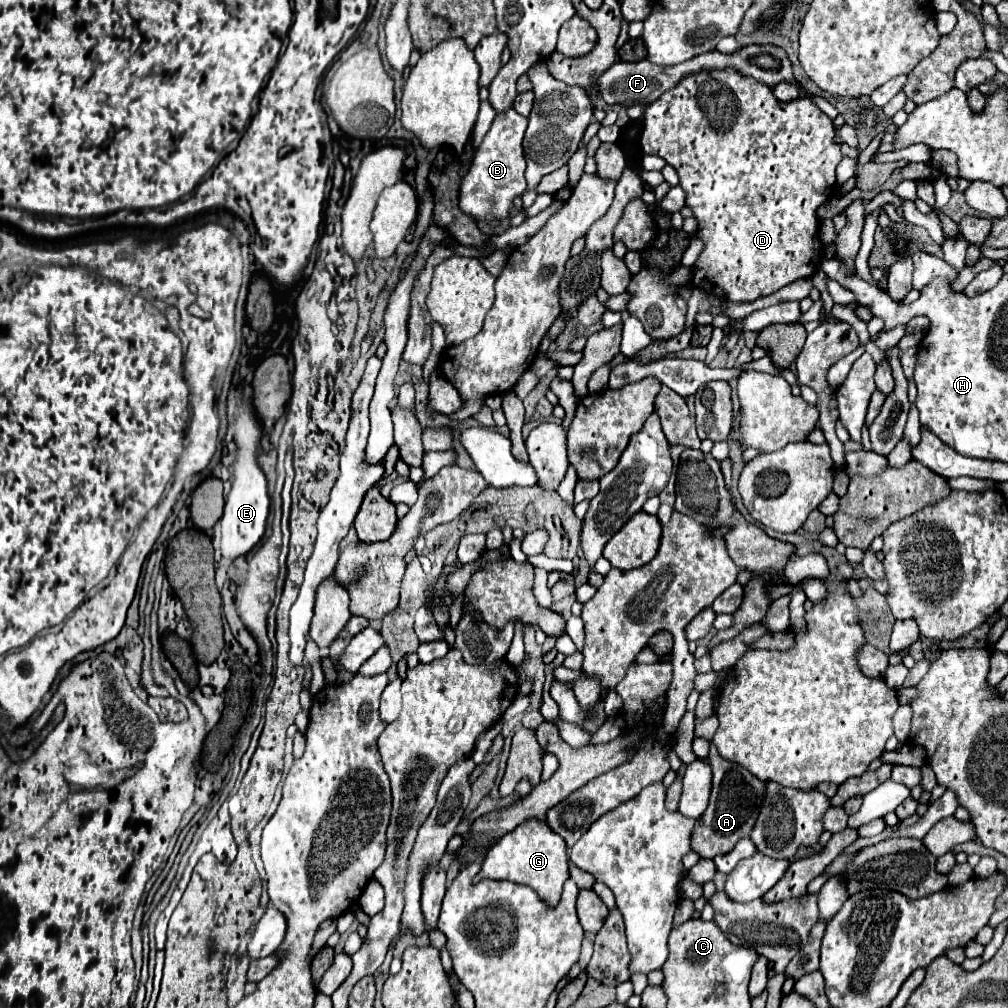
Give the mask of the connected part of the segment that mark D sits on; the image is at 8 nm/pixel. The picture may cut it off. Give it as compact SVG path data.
M733 68L703 70L697 74L687 74L679 82L679 86L663 92L653 104L649 104L645 108L645 112L637 124L641 128L641 132L639 132L641 150L645 154L661 156L669 166L673 166L677 170L679 184L687 192L687 206L693 210L693 214L697 218L699 226L697 226L695 236L705 242L705 248L693 266L693 284L697 288L705 290L707 294L725 298L725 300L751 302L759 296L769 296L799 278L811 278L821 268L823 246L819 240L819 218L817 218L815 210L831 196L831 188L835 186L835 168L843 156L841 156L839 144L835 144L835 140L833 140L835 138L833 122L815 106L811 96L799 96L791 102L779 102L779 100L775 100L773 92L767 84L763 84L759 80L755 82L755 80L735 72Z

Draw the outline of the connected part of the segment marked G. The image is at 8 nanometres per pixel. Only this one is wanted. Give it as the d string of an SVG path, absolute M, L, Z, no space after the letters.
M527 820L521 826L517 826L513 832L505 834L499 842L495 842L481 864L481 872L477 874L477 880L491 878L491 880L511 880L517 884L531 886L539 898L555 906L561 898L561 890L565 880L569 878L569 864L567 864L567 850L565 840L559 838L545 822L539 820Z

